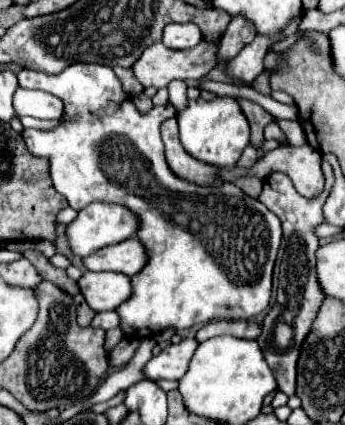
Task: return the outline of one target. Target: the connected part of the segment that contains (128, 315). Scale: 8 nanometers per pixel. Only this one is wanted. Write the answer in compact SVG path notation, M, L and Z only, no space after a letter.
M71 64L55 76L21 70L17 78L21 88L39 88L65 102L65 124L53 132L23 130L27 150L33 156L49 160L49 174L55 190L63 194L75 210L93 202L109 202L129 208L139 220L137 238L145 246L147 264L131 276L133 294L117 308L121 318L119 328L125 336L147 338L167 326L191 328L213 320L249 320L269 306L271 274L281 244L281 222L259 200L247 196L235 184L199 186L177 178L177 174L169 170L159 126L163 120L177 114L173 104L167 102L165 106L155 106L147 114L139 114L113 70L103 64Z

